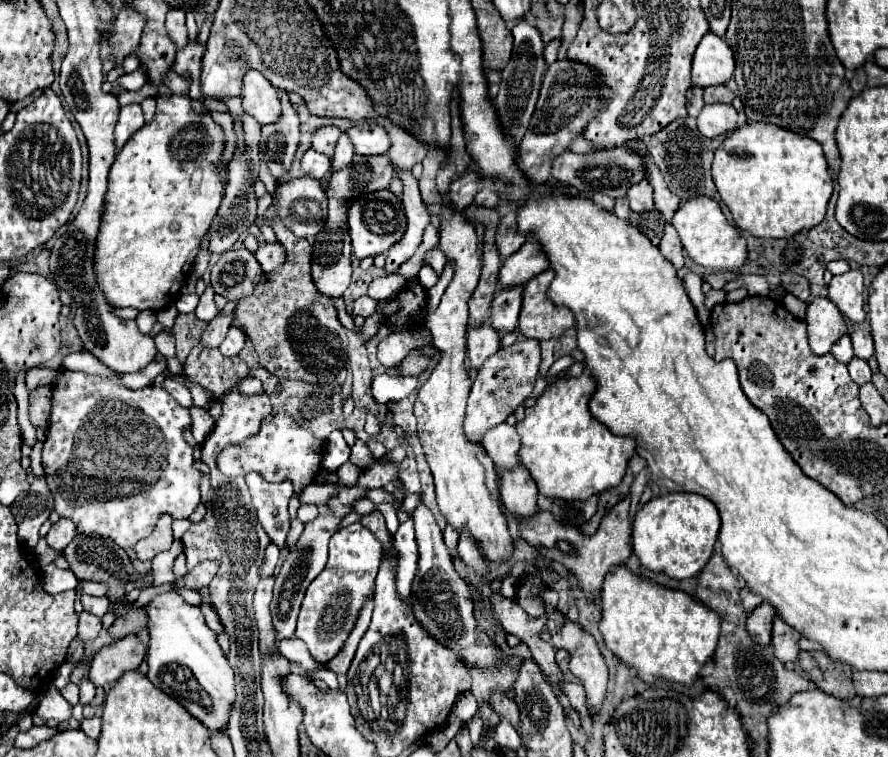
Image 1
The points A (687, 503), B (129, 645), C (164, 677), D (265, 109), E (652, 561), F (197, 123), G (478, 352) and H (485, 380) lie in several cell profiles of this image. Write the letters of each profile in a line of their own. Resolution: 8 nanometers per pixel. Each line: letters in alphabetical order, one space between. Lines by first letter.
A E
B
C
D
F
G
H

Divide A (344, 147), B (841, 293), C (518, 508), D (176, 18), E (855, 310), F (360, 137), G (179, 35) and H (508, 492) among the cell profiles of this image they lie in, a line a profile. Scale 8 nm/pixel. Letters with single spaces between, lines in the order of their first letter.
A
B E
C H
D G
F

